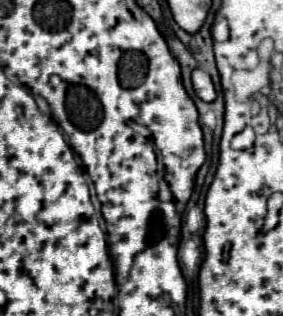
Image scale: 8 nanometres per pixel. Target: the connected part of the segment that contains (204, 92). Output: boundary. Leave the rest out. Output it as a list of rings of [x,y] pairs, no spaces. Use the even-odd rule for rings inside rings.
[[[196,68],[196,70],[192,72],[192,84],[194,84],[194,90],[196,90],[196,96],[198,96],[198,98],[202,98],[204,102],[214,102],[216,90],[214,90],[212,78],[210,78],[204,70]]]

